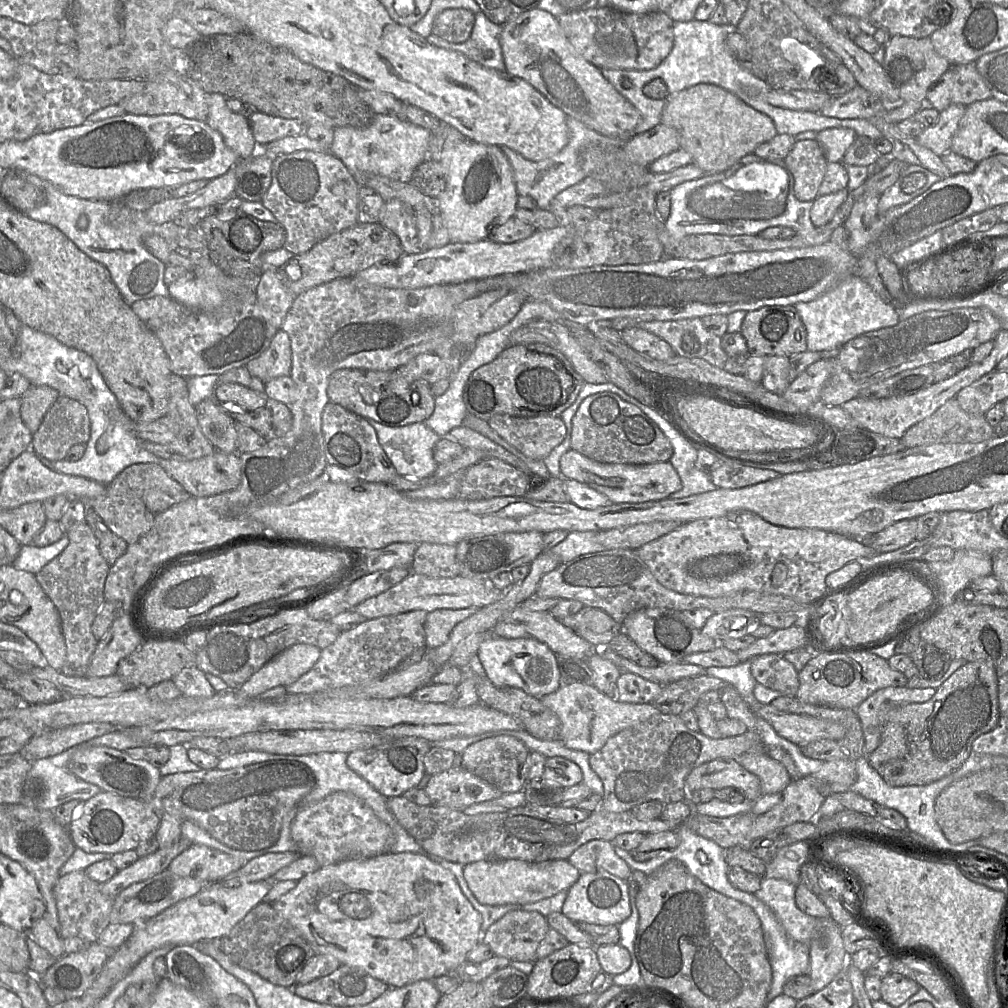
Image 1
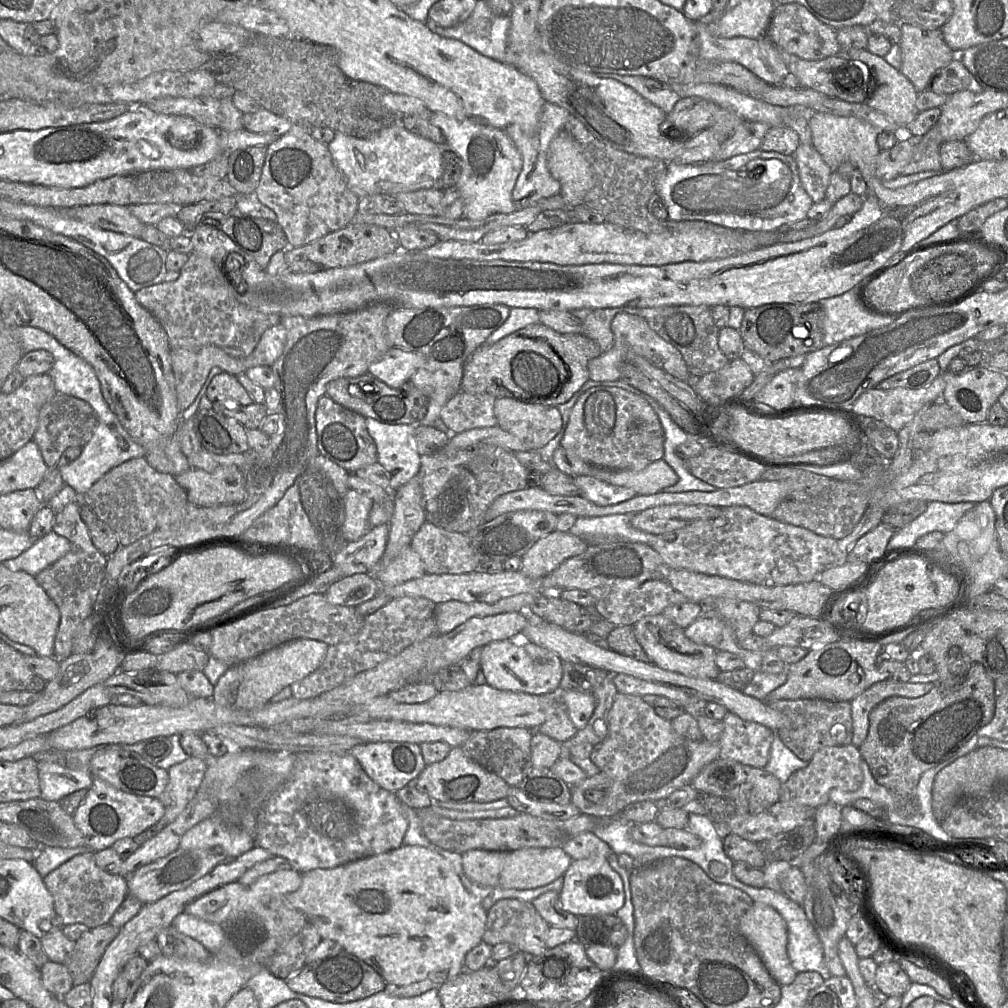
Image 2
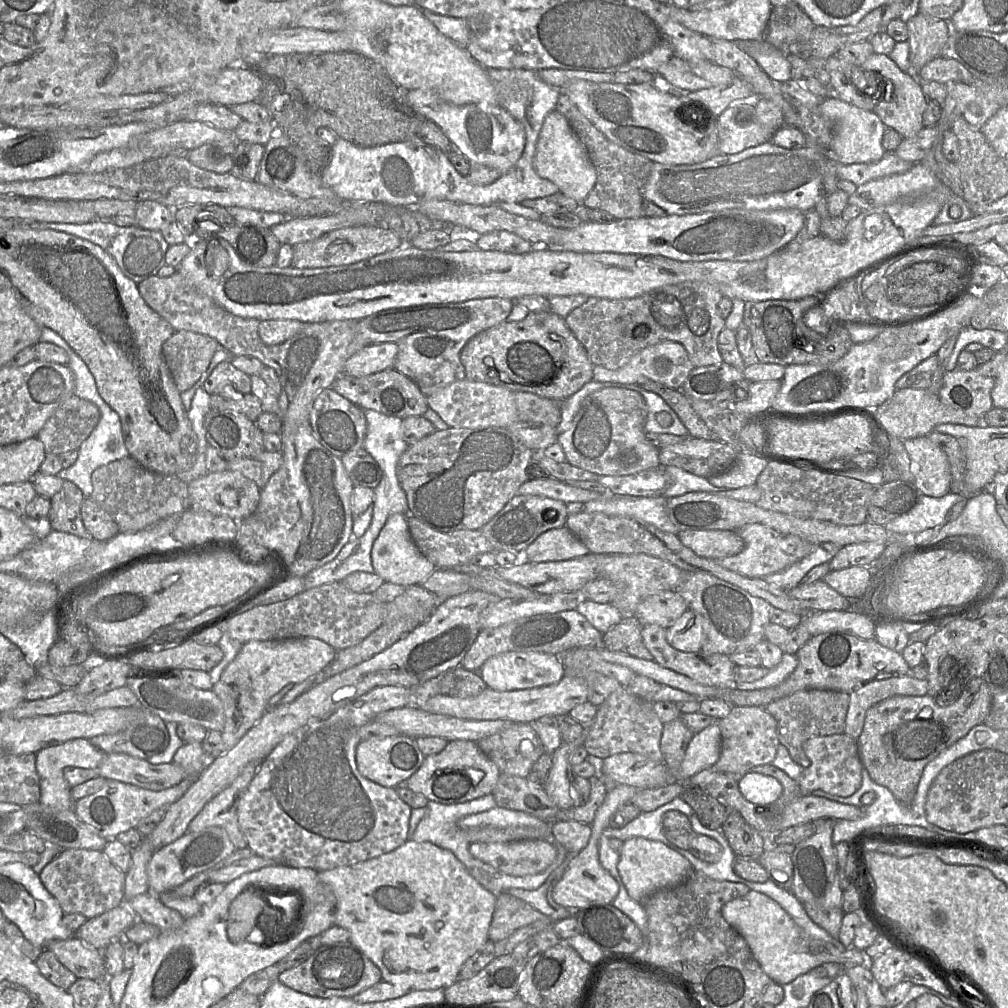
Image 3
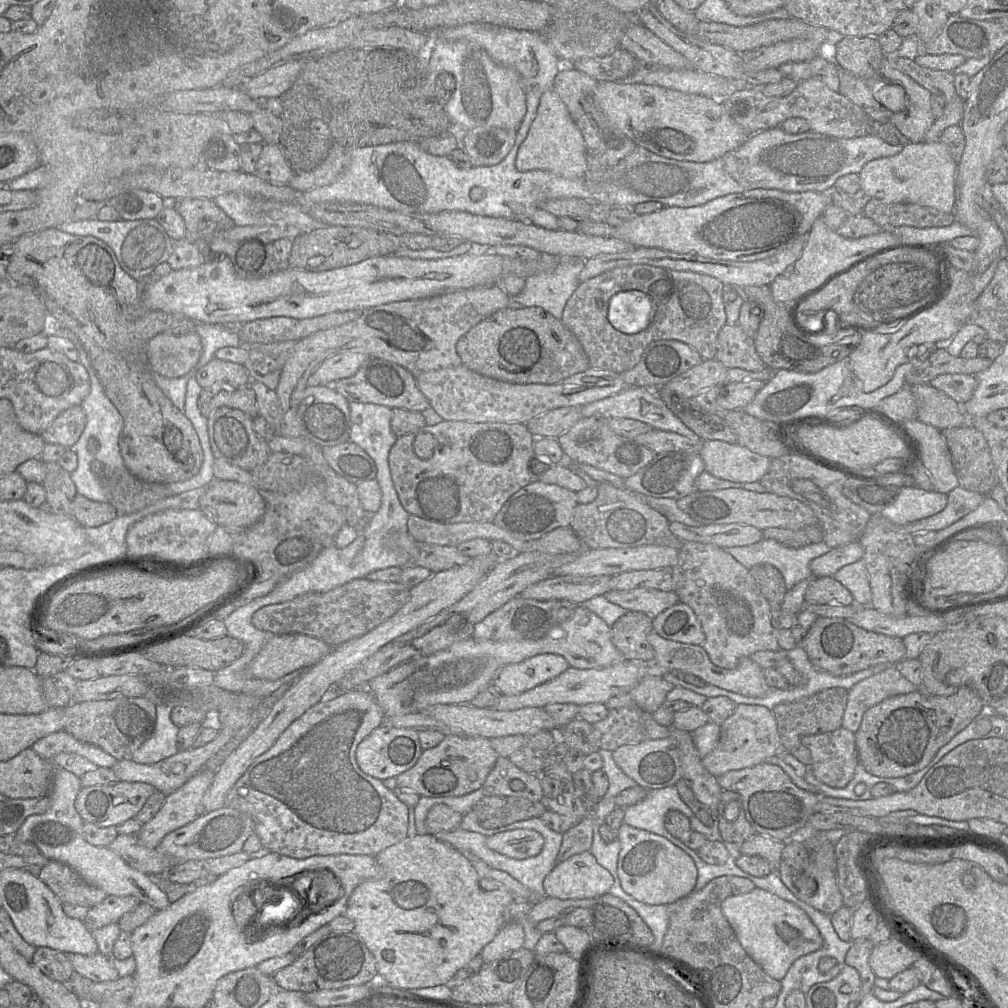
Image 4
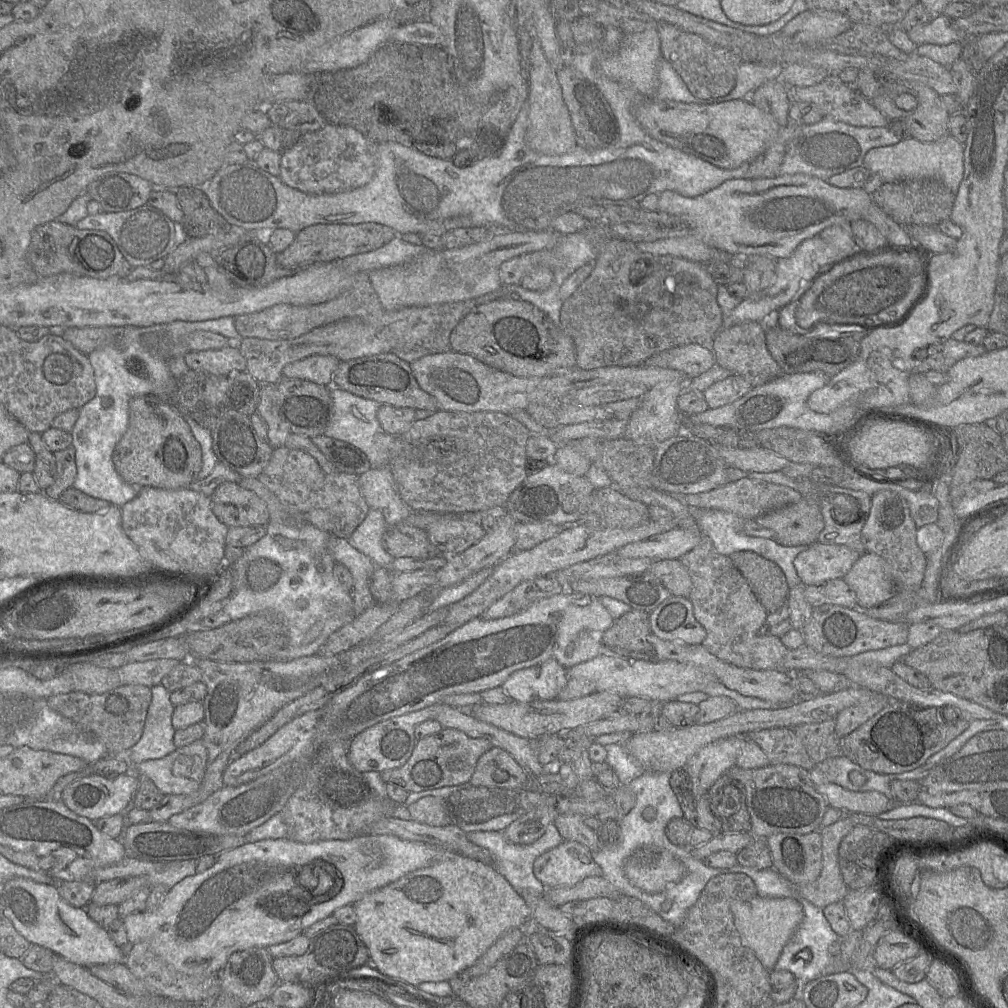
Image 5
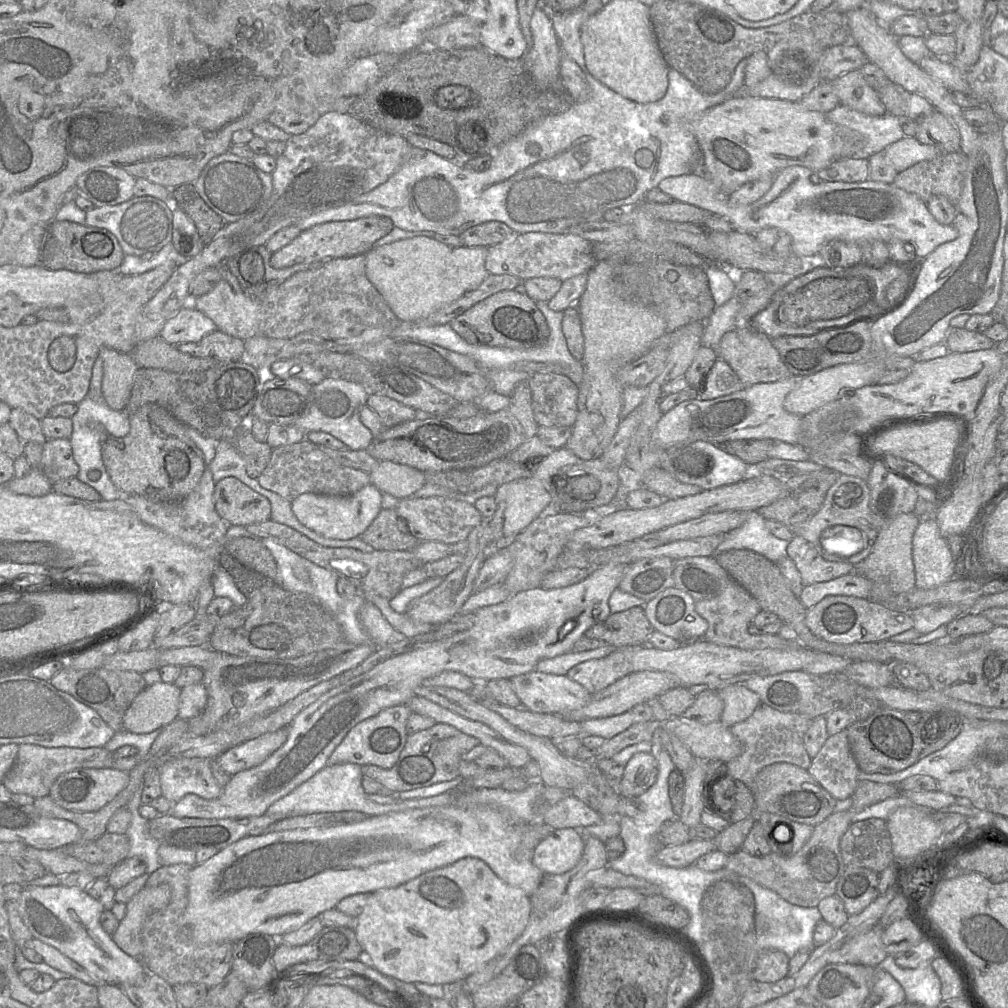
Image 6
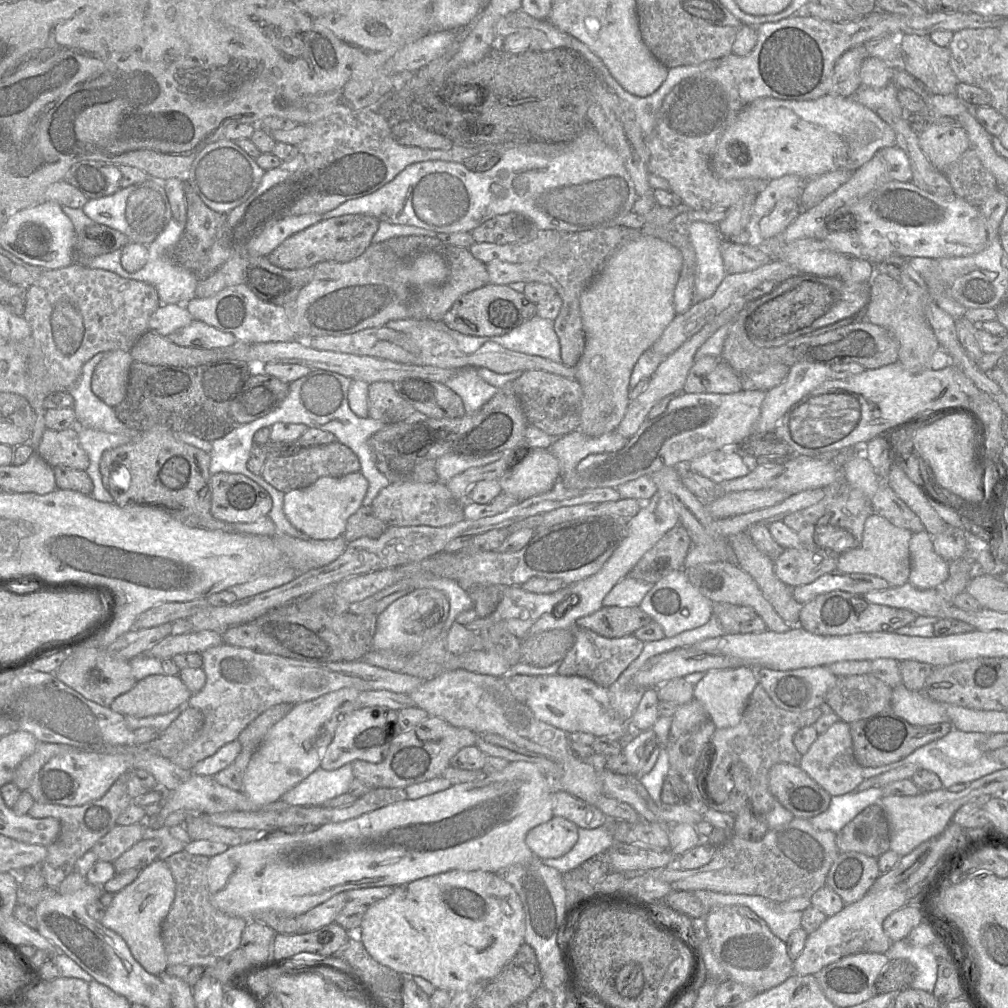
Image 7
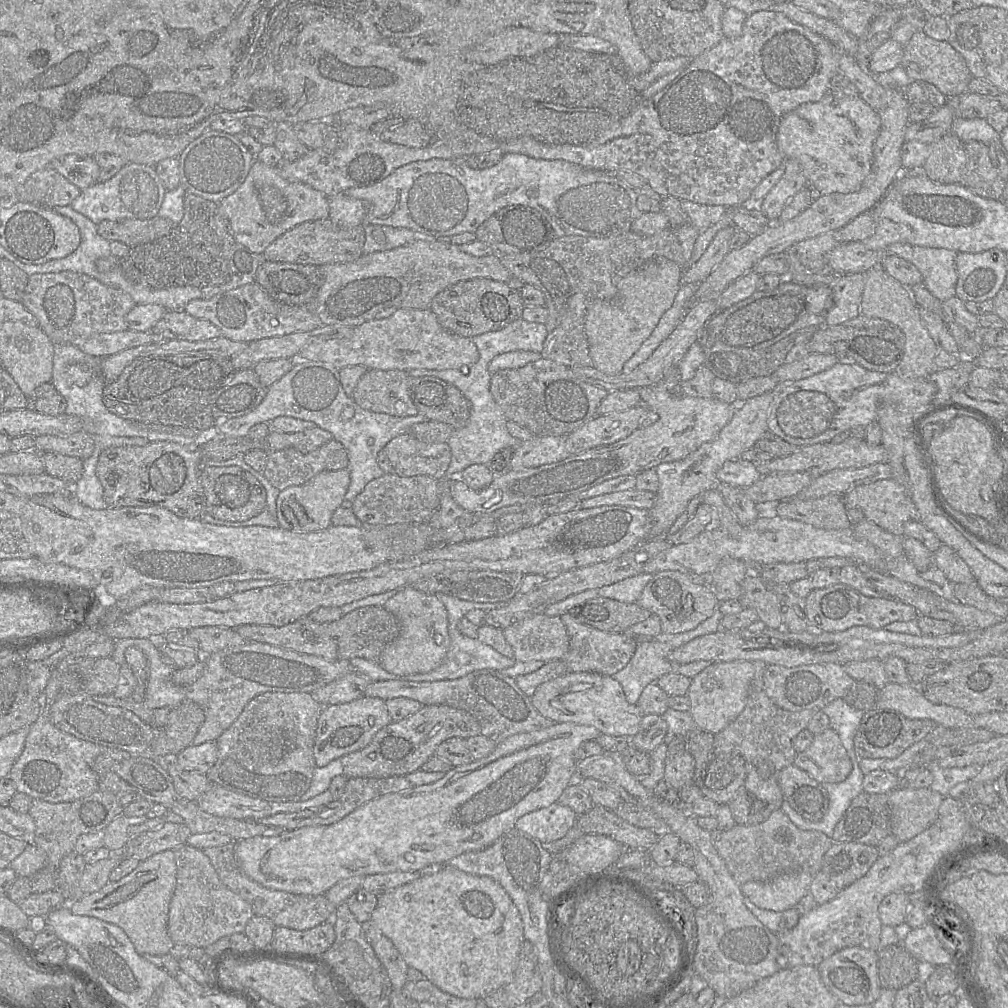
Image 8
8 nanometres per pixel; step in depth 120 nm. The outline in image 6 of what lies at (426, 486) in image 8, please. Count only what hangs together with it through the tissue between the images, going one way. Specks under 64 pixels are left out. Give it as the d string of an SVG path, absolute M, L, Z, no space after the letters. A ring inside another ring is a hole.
M408 497L398 500L394 507L403 518L410 532L420 541L438 541L448 545L467 540L471 531L482 523L483 517L474 505L455 497Z

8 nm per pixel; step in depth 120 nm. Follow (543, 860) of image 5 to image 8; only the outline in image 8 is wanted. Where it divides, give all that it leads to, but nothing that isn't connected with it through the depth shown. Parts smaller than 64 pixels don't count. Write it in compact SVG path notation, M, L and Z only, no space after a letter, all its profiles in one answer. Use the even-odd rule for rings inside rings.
M555 802L521 816L516 827L547 845L563 838L574 828L576 819L577 814L570 807Z

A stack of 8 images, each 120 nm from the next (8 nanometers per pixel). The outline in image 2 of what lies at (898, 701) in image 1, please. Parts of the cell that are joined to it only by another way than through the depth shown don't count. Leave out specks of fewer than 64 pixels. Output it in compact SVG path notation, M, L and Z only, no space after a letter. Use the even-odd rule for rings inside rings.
M883 680L867 688L850 702L853 723L852 744L859 748L867 738L869 714L879 703L893 696L918 698L930 692L933 687L933 683Z

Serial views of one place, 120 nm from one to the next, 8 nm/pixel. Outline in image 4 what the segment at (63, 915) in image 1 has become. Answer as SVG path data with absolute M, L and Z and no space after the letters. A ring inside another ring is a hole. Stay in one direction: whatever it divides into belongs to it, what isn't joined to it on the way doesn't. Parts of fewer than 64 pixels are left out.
M50 861L44 866L38 877L64 904L91 908L101 903L108 894L100 888L90 885L73 869L58 861Z

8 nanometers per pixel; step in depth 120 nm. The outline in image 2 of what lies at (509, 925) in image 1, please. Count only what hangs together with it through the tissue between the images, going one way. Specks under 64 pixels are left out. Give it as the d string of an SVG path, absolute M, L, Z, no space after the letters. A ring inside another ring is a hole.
M516 898L501 899L487 911L482 941L490 946L503 942L511 943L525 955L539 956L547 949L545 942L549 927L531 902Z

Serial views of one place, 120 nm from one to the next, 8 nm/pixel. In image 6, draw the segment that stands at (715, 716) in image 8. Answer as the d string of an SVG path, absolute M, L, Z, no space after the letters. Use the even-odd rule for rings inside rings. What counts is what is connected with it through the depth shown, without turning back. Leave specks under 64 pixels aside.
M742 684L729 685L718 693L724 702L720 722L728 727L749 718L761 704L759 695Z

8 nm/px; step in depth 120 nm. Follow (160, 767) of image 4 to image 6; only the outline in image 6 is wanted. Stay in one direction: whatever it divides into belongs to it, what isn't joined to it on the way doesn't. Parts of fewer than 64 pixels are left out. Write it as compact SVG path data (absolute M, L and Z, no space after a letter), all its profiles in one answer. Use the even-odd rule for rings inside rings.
M169 757L158 767L162 795L173 805L187 794L216 799L223 791L216 781L211 760L200 757Z

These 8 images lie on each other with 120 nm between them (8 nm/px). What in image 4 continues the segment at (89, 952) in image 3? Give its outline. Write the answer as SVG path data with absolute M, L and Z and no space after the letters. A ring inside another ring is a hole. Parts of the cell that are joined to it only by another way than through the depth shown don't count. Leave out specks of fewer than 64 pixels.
M100 952L92 955L67 954L76 972L93 982L108 982L119 979L112 957Z

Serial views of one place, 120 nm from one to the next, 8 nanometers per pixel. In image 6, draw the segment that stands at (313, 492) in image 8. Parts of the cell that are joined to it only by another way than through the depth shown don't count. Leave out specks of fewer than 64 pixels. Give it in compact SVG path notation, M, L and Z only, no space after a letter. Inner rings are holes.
M368 484L350 496L304 493L291 502L291 509L301 524L317 534L338 540L360 537L382 509L382 493Z

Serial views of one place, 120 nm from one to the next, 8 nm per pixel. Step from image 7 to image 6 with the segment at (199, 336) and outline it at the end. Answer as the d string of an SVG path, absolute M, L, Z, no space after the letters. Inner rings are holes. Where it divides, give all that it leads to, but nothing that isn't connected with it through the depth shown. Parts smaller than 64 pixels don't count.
M215 330L198 342L180 343L175 346L180 352L194 357L212 357L220 362L235 362L245 356L244 341Z

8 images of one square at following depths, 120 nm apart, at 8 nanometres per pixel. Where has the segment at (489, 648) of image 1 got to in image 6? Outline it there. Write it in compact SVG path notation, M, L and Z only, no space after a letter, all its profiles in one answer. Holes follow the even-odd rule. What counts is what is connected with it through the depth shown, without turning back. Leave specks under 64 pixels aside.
M531 671L510 679L521 706L536 713L562 716L584 706L591 694L567 675Z

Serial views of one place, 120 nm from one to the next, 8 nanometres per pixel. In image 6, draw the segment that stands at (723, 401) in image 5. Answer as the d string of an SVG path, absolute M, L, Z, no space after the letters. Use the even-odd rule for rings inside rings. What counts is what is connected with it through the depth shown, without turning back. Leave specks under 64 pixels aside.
M718 358L701 384L700 389L698 389L698 398L712 400L741 391L745 387L730 365L723 359Z

